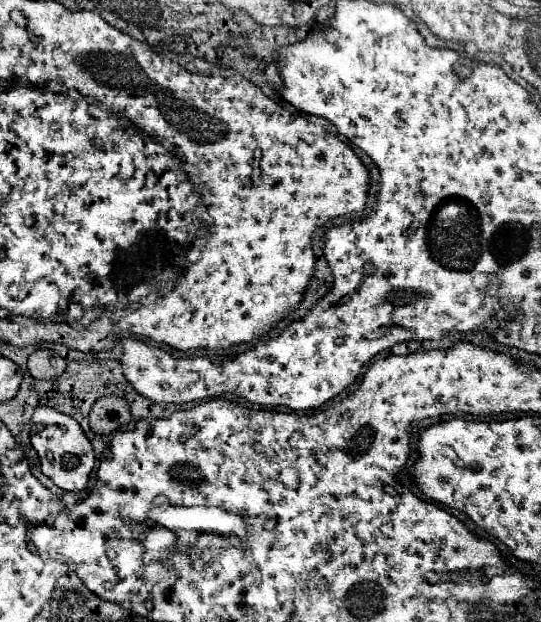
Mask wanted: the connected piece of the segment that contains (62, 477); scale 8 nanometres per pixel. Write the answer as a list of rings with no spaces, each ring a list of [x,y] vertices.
[[[38,407],[32,415],[32,431],[30,441],[40,457],[40,469],[46,477],[50,477],[64,491],[84,491],[88,485],[90,471],[94,467],[94,451],[84,435],[78,421],[70,415],[64,415],[50,407]]]

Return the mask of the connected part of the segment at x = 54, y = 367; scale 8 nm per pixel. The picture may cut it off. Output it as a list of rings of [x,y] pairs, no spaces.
[[[38,349],[28,357],[28,371],[34,379],[54,379],[66,369],[66,361],[50,349]]]

